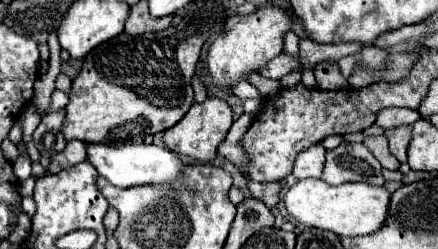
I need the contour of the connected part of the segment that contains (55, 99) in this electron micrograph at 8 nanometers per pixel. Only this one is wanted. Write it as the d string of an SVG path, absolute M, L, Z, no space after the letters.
M54 91L52 93L52 101L50 101L50 107L46 113L54 113L54 111L60 111L64 109L68 103L68 95L66 93L60 93L60 91Z

